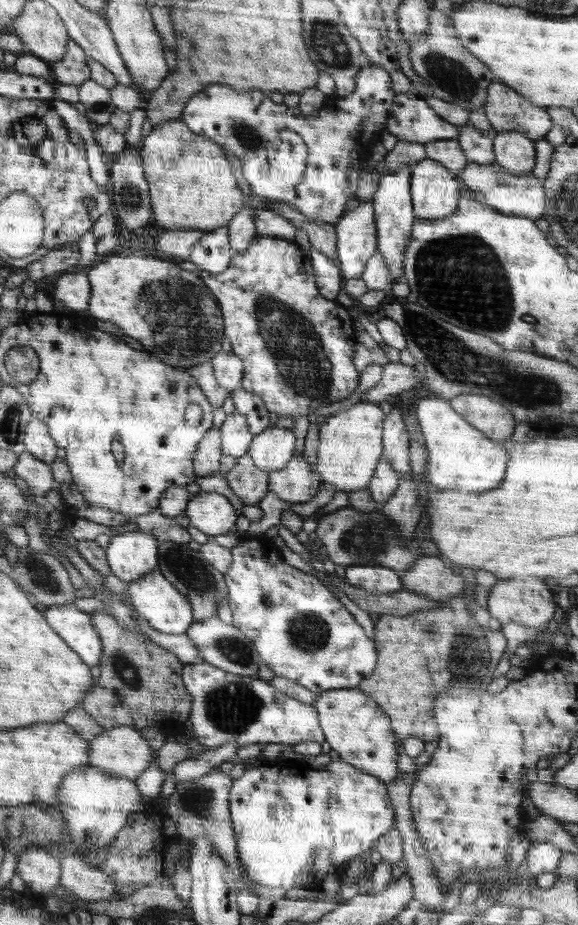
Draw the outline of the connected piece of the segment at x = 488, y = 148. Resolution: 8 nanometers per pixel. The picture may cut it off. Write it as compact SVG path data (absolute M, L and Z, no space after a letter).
M471 124L460 126L458 142L468 163L492 164L496 162L493 140Z

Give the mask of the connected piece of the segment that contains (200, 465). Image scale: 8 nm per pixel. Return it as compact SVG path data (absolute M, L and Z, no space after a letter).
M214 428L206 434L205 440L193 457L199 477L211 476L221 471L225 451L221 428Z

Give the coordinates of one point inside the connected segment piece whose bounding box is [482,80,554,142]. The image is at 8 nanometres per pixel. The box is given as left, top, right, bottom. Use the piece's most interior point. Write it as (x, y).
(507, 110)

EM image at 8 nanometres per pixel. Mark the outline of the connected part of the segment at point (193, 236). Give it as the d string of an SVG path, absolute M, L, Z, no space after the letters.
M187 229L170 230L164 232L156 238L156 250L158 254L170 254L170 256L178 256L182 259L190 259L194 246L196 246L208 233Z

